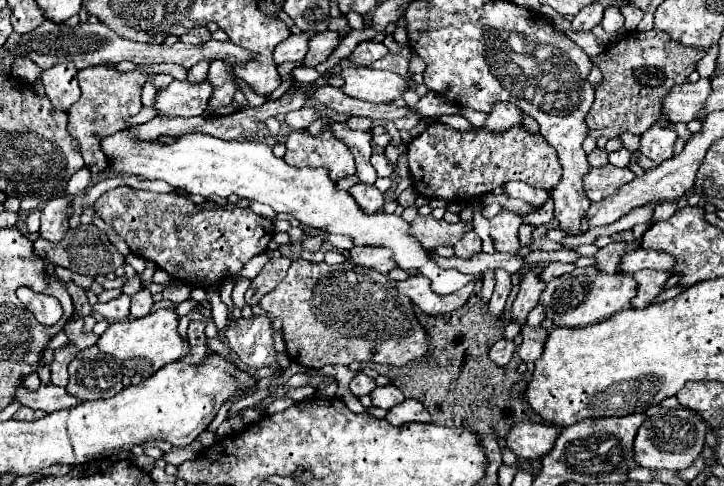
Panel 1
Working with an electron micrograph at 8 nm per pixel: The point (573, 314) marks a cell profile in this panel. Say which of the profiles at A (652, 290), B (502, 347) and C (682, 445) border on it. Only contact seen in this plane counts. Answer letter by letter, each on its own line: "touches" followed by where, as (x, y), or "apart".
A: touches (636, 289)
B: apart
C: apart

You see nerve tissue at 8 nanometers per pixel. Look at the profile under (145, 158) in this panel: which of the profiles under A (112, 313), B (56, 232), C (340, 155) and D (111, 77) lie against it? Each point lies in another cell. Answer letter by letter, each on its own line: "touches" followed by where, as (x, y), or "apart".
A: apart
B: apart
C: touches (311, 168)
D: touches (105, 137)

